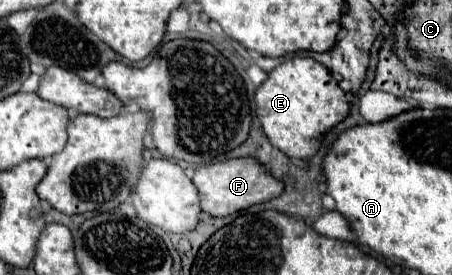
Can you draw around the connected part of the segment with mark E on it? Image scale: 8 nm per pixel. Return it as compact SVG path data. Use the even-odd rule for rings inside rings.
M293 57L267 73L267 79L255 91L257 119L273 147L291 159L309 159L327 129L337 125L349 113L343 89L331 71L309 57Z

